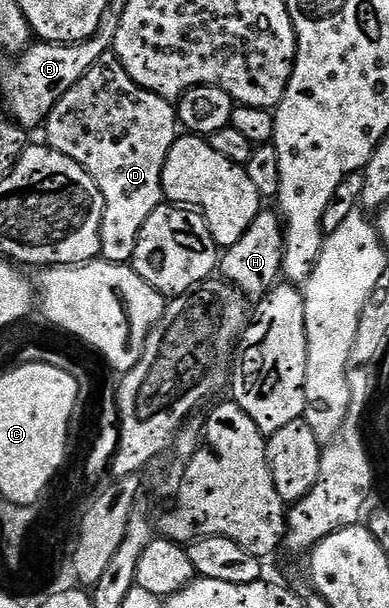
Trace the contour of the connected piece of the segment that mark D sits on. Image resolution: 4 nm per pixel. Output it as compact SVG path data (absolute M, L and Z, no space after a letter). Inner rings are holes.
M108 55L91 62L86 75L82 75L82 79L78 79L78 83L74 83L74 87L70 87L62 99L58 99L48 116L47 129L47 144L74 159L74 163L78 163L78 167L82 167L86 175L94 179L98 191L102 191L104 210L100 257L110 263L129 264L134 247L138 247L138 235L142 235L142 227L146 227L146 219L150 219L150 215L154 215L156 208L165 200L162 171L166 167L170 147L178 136L177 106L134 83L134 79L126 75L122 63L115 56Z

